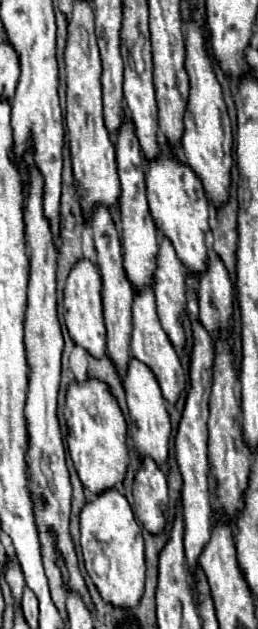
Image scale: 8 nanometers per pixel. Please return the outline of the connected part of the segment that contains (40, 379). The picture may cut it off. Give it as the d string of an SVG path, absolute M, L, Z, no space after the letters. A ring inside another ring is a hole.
M25 153L25 161L31 169L31 195L25 205L25 237L29 245L29 261L31 261L31 273L29 273L29 297L27 297L27 313L25 313L25 349L27 349L27 363L29 363L29 393L27 393L27 405L25 405L25 417L27 417L27 433L29 433L29 445L27 445L27 467L29 467L29 487L31 495L35 499L35 515L39 523L39 539L43 543L43 563L47 567L47 579L51 583L51 597L55 599L55 605L59 611L65 613L63 603L63 581L59 579L59 569L55 567L55 551L51 551L51 543L63 551L63 559L67 559L67 569L71 571L71 587L83 595L83 601L91 611L93 603L89 599L85 581L77 569L77 557L73 551L71 535L69 535L69 513L71 513L71 483L69 483L69 471L65 465L65 447L63 437L57 421L57 391L59 391L59 375L61 375L61 351L63 351L63 337L61 337L61 325L57 319L57 297L55 297L55 271L57 271L57 245L53 241L49 223L43 215L43 179L41 173L33 167L33 155ZM39 495L47 495L47 507L39 503ZM47 527L55 531L53 535L47 535Z

